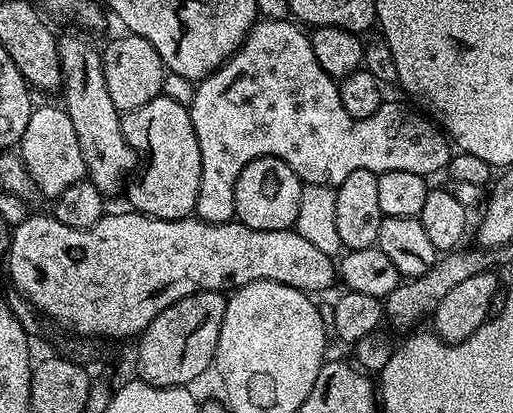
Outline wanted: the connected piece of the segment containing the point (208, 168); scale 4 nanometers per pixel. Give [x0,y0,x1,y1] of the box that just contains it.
[190,19,454,225]

